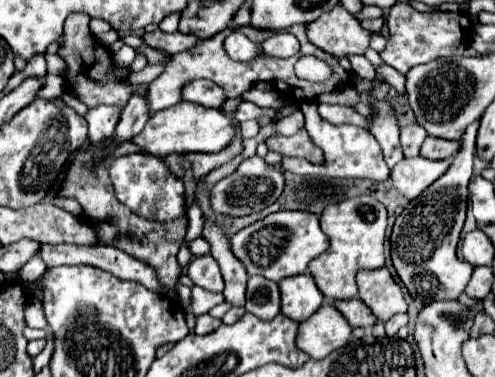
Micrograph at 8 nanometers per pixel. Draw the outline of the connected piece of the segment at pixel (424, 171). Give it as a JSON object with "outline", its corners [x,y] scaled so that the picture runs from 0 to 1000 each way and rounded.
{"outline":[[[855,414],[838,419],[814,419],[794,451],[790,451],[790,477],[794,493],[818,515],[826,531],[842,525],[871,483],[879,483],[891,462],[903,456],[911,440],[915,414],[899,424],[867,424]]]}

